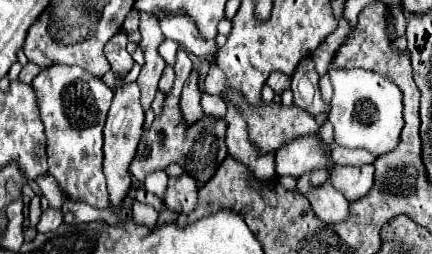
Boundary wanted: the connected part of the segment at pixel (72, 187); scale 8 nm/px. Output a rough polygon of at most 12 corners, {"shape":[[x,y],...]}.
{"shape":[[81,67],[33,79],[49,173],[109,207],[103,125],[113,91]]}

